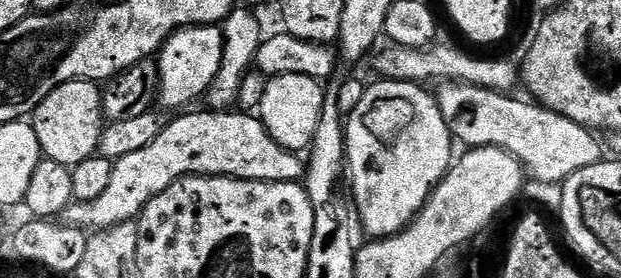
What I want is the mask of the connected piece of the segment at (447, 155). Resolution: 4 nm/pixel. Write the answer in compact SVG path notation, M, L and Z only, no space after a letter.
M377 80L366 89L363 100L345 123L345 161L347 182L353 185L351 202L356 217L365 225L365 230L374 239L390 238L404 230L416 218L417 213L449 172L455 161L455 139L443 120L436 97L425 91L424 85L415 82Z

